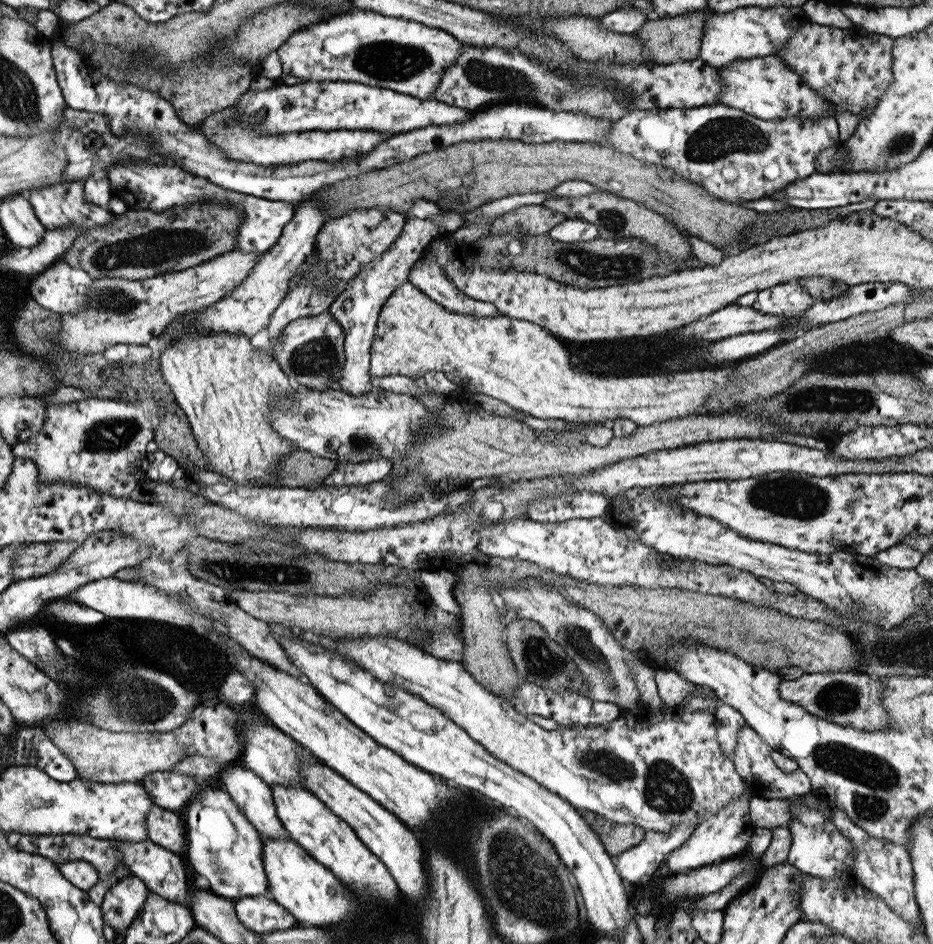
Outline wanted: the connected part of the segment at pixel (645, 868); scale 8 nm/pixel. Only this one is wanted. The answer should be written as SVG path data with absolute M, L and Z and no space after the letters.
M680 823L670 832L647 830L644 840L616 856L615 869L623 880L637 886L648 884L663 866L668 854L684 845L693 834L695 824Z

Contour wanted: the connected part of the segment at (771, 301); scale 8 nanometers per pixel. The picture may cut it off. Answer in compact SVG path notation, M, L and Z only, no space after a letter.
M794 281L768 287L758 291L754 308L760 314L772 316L800 317L814 305L813 296L800 283Z

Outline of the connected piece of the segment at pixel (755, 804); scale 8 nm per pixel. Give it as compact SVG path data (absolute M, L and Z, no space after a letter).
M762 796L750 799L748 810L751 822L757 827L772 829L775 826L789 826L792 819L792 810L787 800L772 800Z

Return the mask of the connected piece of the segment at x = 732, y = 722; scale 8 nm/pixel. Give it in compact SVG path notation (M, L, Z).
M722 703L716 707L713 717L722 754L732 757L737 745L738 731L744 725L741 714L731 706Z

